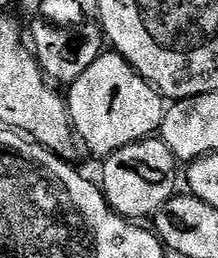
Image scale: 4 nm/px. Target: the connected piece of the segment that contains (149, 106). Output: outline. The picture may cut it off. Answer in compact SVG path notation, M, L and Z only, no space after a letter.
M102 53L67 88L66 102L79 142L99 157L113 155L131 143L153 138L159 132L166 100L121 55Z

